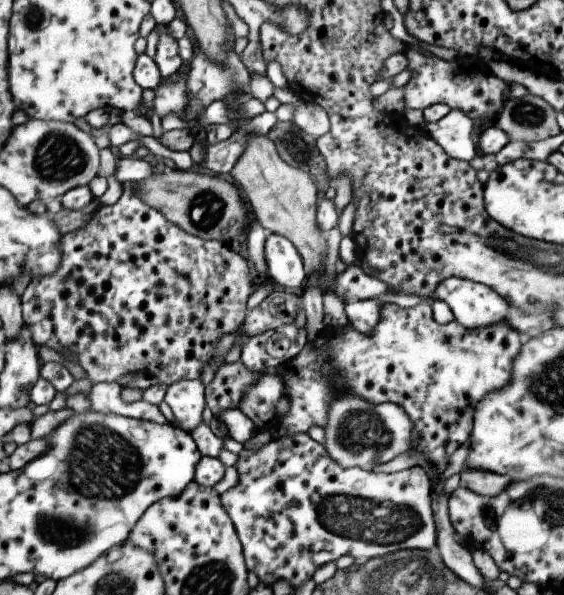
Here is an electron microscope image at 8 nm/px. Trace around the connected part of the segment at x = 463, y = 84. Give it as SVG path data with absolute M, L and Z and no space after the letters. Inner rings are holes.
M409 44L405 45L402 54L407 60L405 70L410 72L409 80L402 86L404 108L422 111L434 104L444 104L450 110L461 110L465 116L469 116L471 122L475 119L481 122L484 118L493 120L503 102L510 99L509 84L497 78L483 62L470 55L445 61L431 54L425 56L417 46Z

